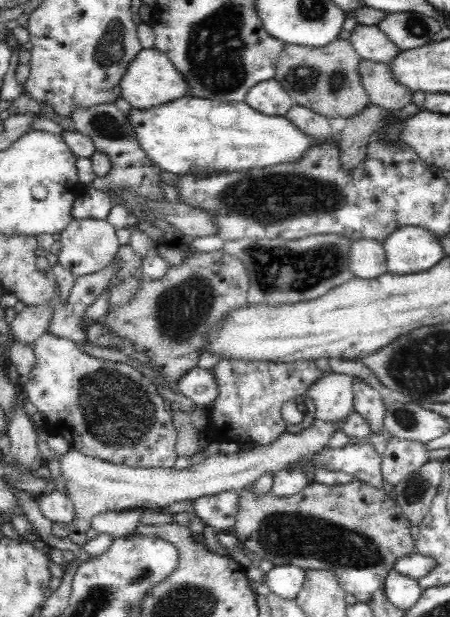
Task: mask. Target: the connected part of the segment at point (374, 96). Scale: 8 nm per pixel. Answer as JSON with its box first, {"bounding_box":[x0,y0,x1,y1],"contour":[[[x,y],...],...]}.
{"bounding_box":[358,59,412,110],"contour":[[[366,59],[358,61],[360,81],[367,91],[369,101],[384,109],[394,110],[410,103],[412,92],[404,88],[392,76],[388,64],[376,63]]]}

